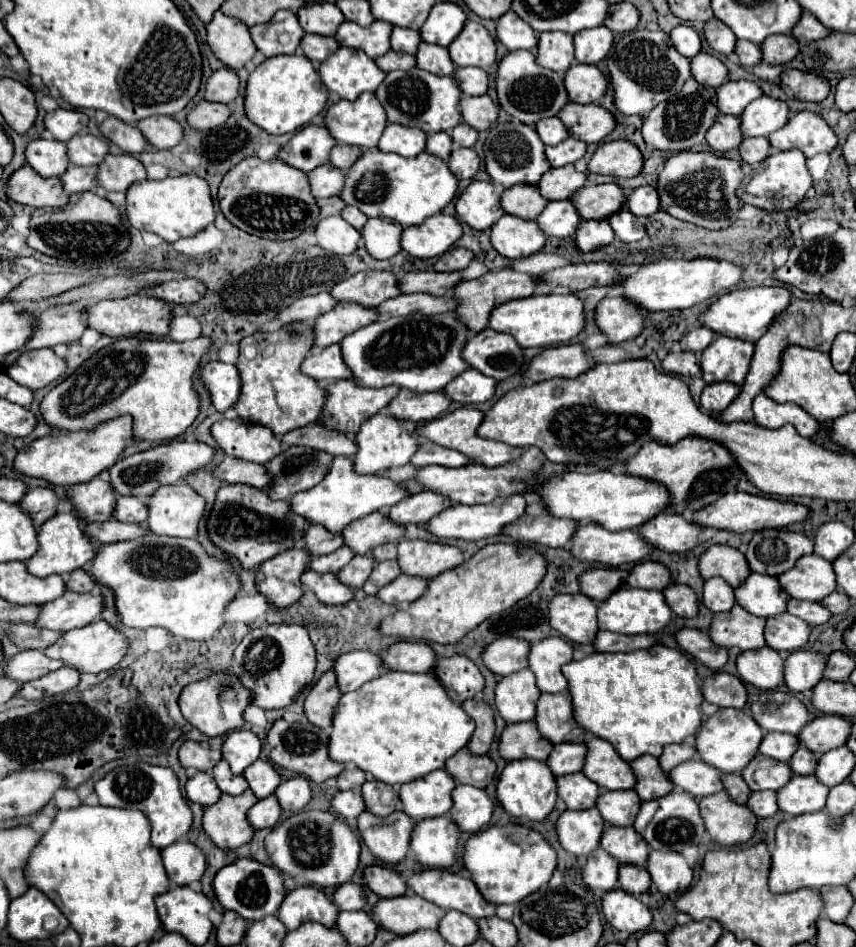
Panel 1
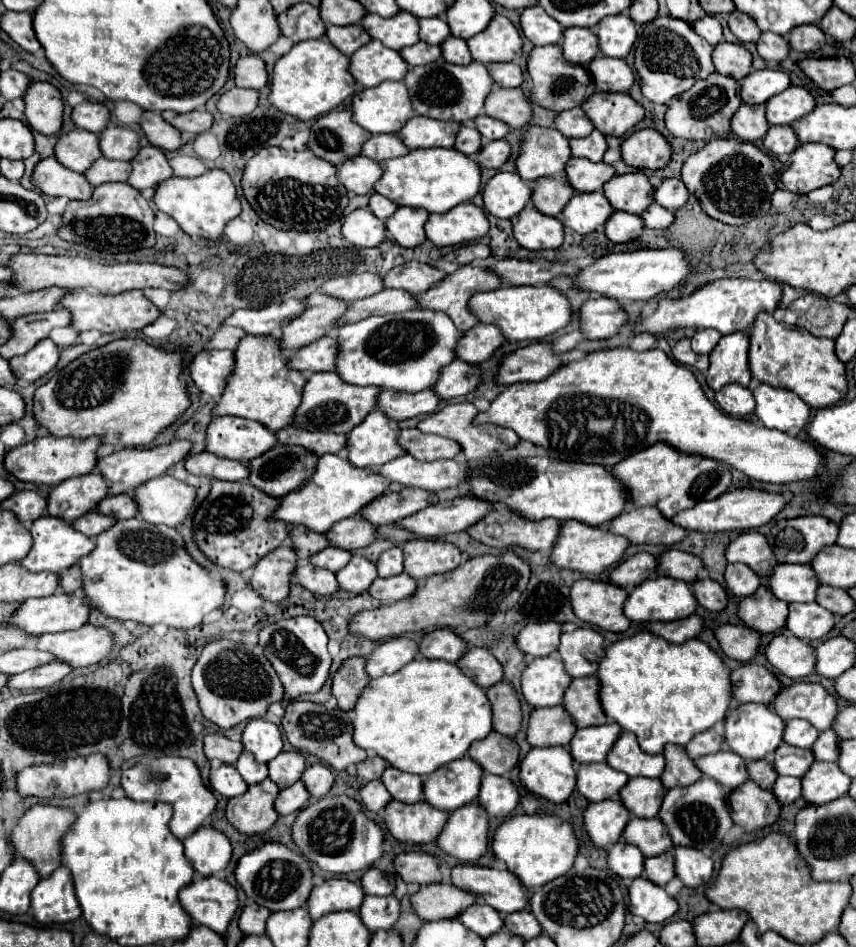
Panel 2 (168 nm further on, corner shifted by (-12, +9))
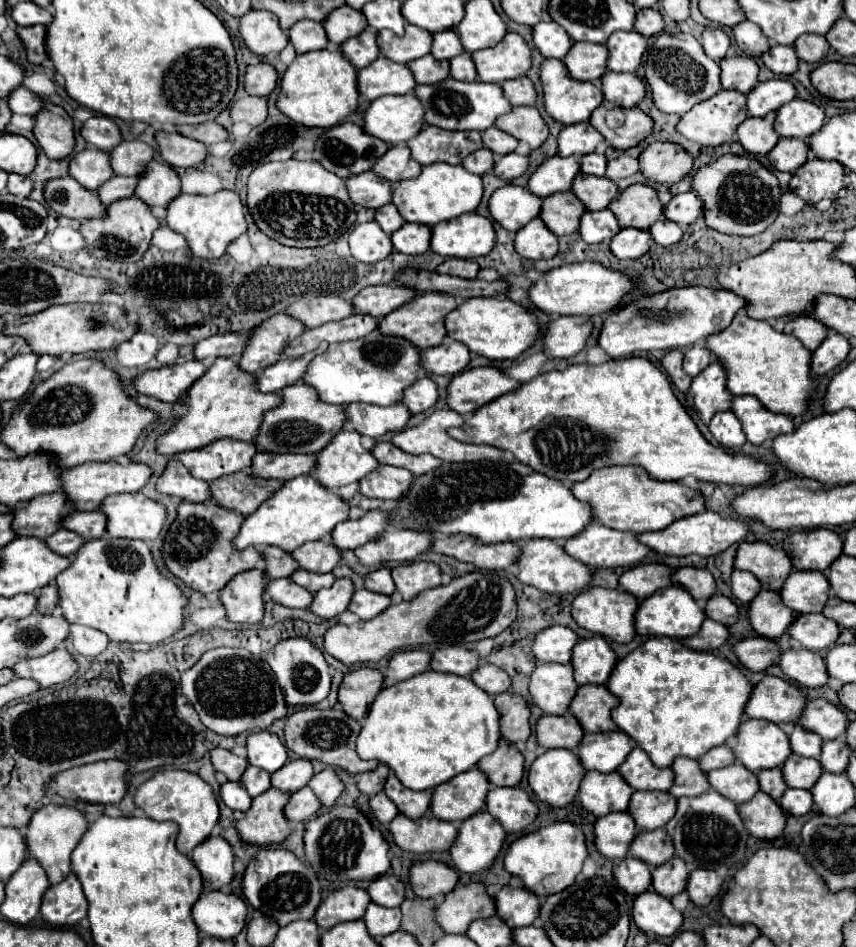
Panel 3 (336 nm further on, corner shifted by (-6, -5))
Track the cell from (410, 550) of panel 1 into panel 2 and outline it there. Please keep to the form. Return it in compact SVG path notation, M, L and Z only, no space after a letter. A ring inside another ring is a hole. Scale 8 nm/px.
M410 540L404 544L404 572L414 580L450 572L460 562L460 550L442 540Z

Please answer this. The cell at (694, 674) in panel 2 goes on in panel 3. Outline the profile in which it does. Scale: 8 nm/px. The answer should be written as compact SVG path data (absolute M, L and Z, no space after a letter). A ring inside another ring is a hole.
M650 638L626 658L618 660L606 688L620 700L620 704L612 710L612 720L624 734L630 736L630 740L648 752L652 764L658 768L668 768L676 756L700 758L710 748L720 746L726 738L734 736L744 704L752 692L750 682L732 662L714 656L712 652L690 650L672 638Z

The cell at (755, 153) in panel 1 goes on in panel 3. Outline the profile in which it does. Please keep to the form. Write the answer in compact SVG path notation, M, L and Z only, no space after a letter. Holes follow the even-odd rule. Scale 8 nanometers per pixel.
M780 138L766 158L774 170L796 172L808 158L808 144L798 138Z

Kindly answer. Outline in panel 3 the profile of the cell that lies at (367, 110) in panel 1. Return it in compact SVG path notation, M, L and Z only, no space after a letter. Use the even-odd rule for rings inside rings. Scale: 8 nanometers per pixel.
M410 92L406 96L380 96L364 112L364 132L398 144L410 140L424 124L424 108Z

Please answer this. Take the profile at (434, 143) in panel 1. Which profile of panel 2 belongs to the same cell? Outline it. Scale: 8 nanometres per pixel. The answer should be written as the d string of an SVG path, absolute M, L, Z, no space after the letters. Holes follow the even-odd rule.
M462 126L458 136L456 136L456 150L460 150L466 156L472 156L472 154L478 154L480 148L482 148L480 132L476 128Z

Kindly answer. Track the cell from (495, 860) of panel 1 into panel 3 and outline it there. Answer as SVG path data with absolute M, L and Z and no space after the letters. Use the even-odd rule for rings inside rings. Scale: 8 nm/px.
M556 822L516 838L504 854L504 870L510 872L512 876L522 878L522 884L526 890L546 898L574 884L586 856L588 852L586 852L582 830L570 822Z

